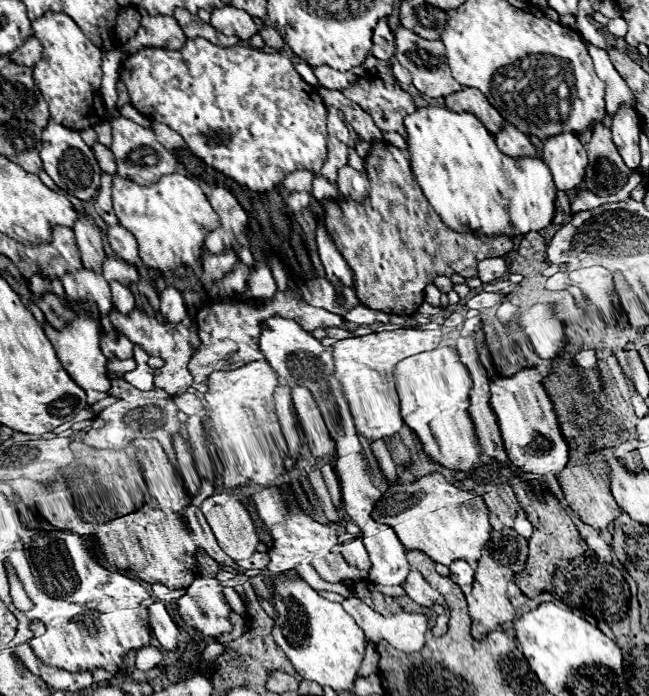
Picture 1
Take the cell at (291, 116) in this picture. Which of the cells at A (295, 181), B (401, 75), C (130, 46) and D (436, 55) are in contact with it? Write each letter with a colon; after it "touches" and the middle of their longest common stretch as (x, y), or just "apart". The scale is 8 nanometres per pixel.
A: touches (297, 170)
B: apart
C: touches (158, 47)
D: apart

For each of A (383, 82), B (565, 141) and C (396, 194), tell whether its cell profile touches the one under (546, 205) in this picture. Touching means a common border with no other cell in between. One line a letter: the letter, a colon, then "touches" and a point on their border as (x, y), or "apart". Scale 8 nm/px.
A: touches (403, 120)
B: touches (549, 170)
C: touches (437, 212)

